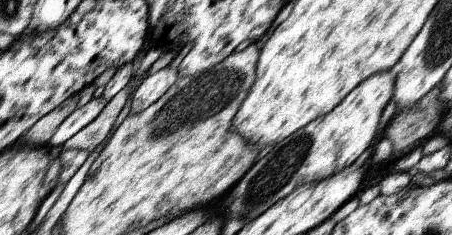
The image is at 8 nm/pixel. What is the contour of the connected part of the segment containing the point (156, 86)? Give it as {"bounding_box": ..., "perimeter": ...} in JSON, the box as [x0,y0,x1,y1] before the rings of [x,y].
{"bounding_box":[131,66,179,113],"perimeter":[[[172,66],[148,75],[132,96],[131,112],[139,113],[154,104],[177,80],[179,72]]]}

